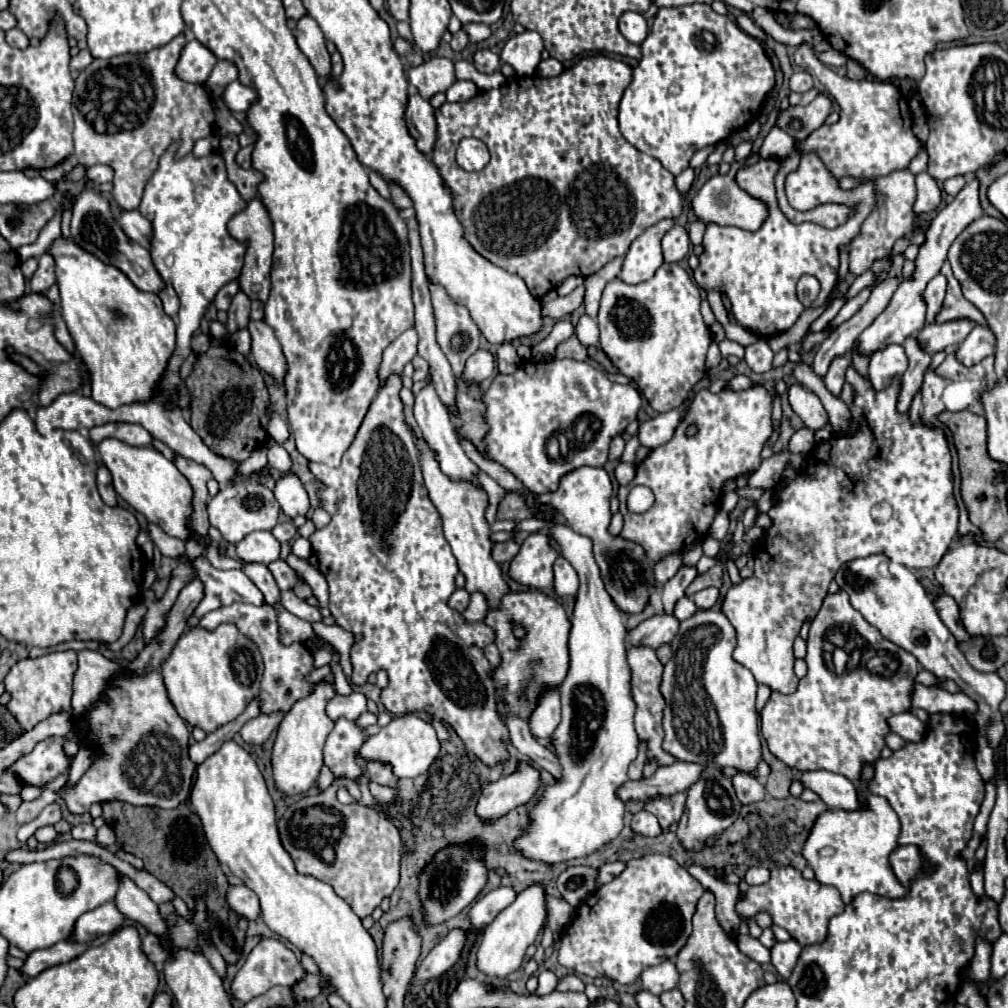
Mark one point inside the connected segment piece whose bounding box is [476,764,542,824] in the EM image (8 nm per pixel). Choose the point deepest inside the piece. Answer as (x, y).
(498, 798)

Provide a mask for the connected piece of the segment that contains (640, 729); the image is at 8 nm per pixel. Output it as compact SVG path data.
M628 648L628 664L632 668L632 696L636 698L636 734L638 740L646 742L646 754L648 758L656 760L658 766L668 766L674 764L676 758L668 752L662 750L662 740L664 740L664 728L662 728L662 712L666 708L664 696L660 694L660 682L662 682L662 664L656 658L654 650L648 648Z

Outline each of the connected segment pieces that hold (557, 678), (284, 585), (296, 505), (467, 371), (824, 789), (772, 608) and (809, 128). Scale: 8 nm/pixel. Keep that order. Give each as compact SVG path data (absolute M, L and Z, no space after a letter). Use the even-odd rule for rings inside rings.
M516 592L508 602L508 614L516 618L516 622L524 622L528 630L532 630L532 638L528 638L528 650L524 654L516 654L516 642L512 642L512 630L508 630L508 618L504 614L486 614L488 626L496 630L496 646L502 652L502 664L494 670L494 682L498 692L498 702L502 704L500 716L518 714L528 720L532 714L532 702L536 702L536 694L540 694L540 686L560 686L568 672L568 630L570 620L562 604L544 592Z
M276 560L268 566L268 570L272 572L272 576L278 585L278 588L282 590L282 592L286 592L286 590L292 590L294 588L294 584L300 580L300 576L298 576L298 572L294 572L284 560Z
M292 472L284 474L282 478L276 480L276 486L274 486L274 496L280 504L280 508L290 516L306 516L306 512L310 510L310 502L308 502L308 494L300 482L300 478Z
M478 350L476 354L472 354L466 360L466 368L464 368L460 380L466 386L470 386L470 384L484 382L492 374L494 374L494 356L490 352L486 352L486 350Z
M814 770L802 772L800 782L814 790L828 808L842 808L842 810L860 810L866 808L866 802L858 796L858 786L844 778L842 774L832 774L828 770Z
M854 368L848 370L852 372L846 374L846 380L856 392L854 404L850 406L854 420L858 422L856 436L832 436L818 444L808 454L806 468L798 472L798 478L786 488L776 488L776 500L768 512L774 524L766 530L764 542L754 546L754 576L732 586L722 602L722 612L738 632L734 660L746 666L758 684L766 684L782 694L790 694L798 686L794 674L796 658L792 654L794 638L800 634L802 622L806 618L812 620L816 610L820 610L822 600L828 594L828 584L840 566L854 558L884 554L914 570L934 568L942 560L958 528L958 506L952 496L952 458L944 432L926 428L922 422L910 424L908 414L896 414L898 384L876 392ZM878 506L886 506L890 514L880 518Z
M818 94L808 106L790 106L778 116L778 126L786 130L796 144L802 144L814 130L818 130L832 112L832 100Z

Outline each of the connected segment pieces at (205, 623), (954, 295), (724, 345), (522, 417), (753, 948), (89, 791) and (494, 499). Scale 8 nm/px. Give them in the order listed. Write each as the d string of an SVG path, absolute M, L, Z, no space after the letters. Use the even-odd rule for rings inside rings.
M236 602L232 606L222 606L218 610L208 612L206 616L200 618L198 626L212 632L218 624L228 622L234 624L240 634L244 634L250 642L254 642L262 654L264 660L264 676L258 692L258 702L260 702L260 714L272 714L272 712L288 712L294 702L306 698L308 694L314 692L316 684L306 682L306 676L314 670L314 656L310 648L302 642L294 644L282 644L278 638L278 612L270 604L254 606L254 604L244 604Z
M944 260L940 274L946 276L948 280L948 288L946 288L946 300L940 312L940 318L936 318L936 322L950 322L950 320L960 320L966 318L972 324L980 324L986 326L986 318L980 314L980 310L976 306L972 306L960 292L960 284L956 282L956 278L952 278L952 270L948 266L948 260Z
M722 340L722 342L720 342L720 352L722 352L724 358L730 356L730 354L742 358L742 356L744 356L744 346L740 346L738 342L732 342L732 340Z
M532 358L522 360L512 374L498 374L484 392L484 404L484 420L488 424L484 436L486 456L516 474L532 494L548 494L556 492L560 478L576 468L604 466L610 440L636 420L638 410L642 408L642 396L632 384L622 386L610 382L604 372L586 362L570 358ZM580 416L596 418L596 434L590 440L580 442L580 448L574 450L574 458L554 462L546 454L546 440L552 432L572 428Z
M744 934L744 936L738 936L736 944L738 944L738 948L740 948L746 956L754 958L756 962L760 962L760 964L770 962L770 950L764 948L764 946L760 944L760 940L756 940L756 938Z
M160 668L146 674L122 670L106 682L102 694L112 696L112 706L106 698L96 700L82 718L74 720L74 730L82 744L94 750L94 758L76 784L60 788L66 808L84 814L94 802L112 800L158 808L182 804L190 796L196 764L188 756L188 726L168 698Z
M478 470L478 472L474 474L474 480L478 480L478 482L484 486L484 490L488 492L488 496L490 496L490 506L488 506L486 518L488 518L488 522L492 524L496 521L498 502L500 502L500 498L506 494L506 490L504 490L496 480L488 478L488 474L484 474L482 470Z

